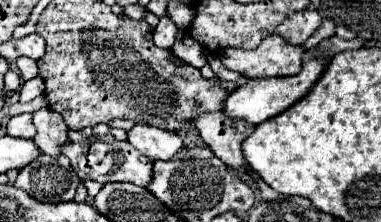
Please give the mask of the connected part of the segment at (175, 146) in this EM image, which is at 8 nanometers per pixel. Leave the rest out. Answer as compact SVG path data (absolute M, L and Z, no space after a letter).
M135 124L127 132L127 140L151 160L169 160L183 148L183 142L175 132L147 124Z

